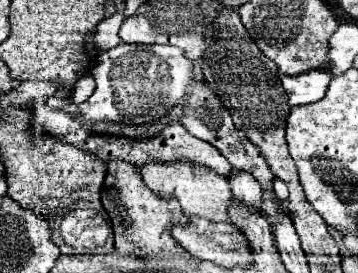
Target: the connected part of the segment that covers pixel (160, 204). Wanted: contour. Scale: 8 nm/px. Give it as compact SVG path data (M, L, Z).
M113 159L107 163L107 175L103 181L101 203L111 219L111 225L115 231L115 249L119 253L189 255L171 237L173 223L185 219L185 213L181 211L179 201L175 201L175 197L169 197L169 199L159 197L155 191L147 189L147 185L141 179L135 165L127 163L123 159Z

